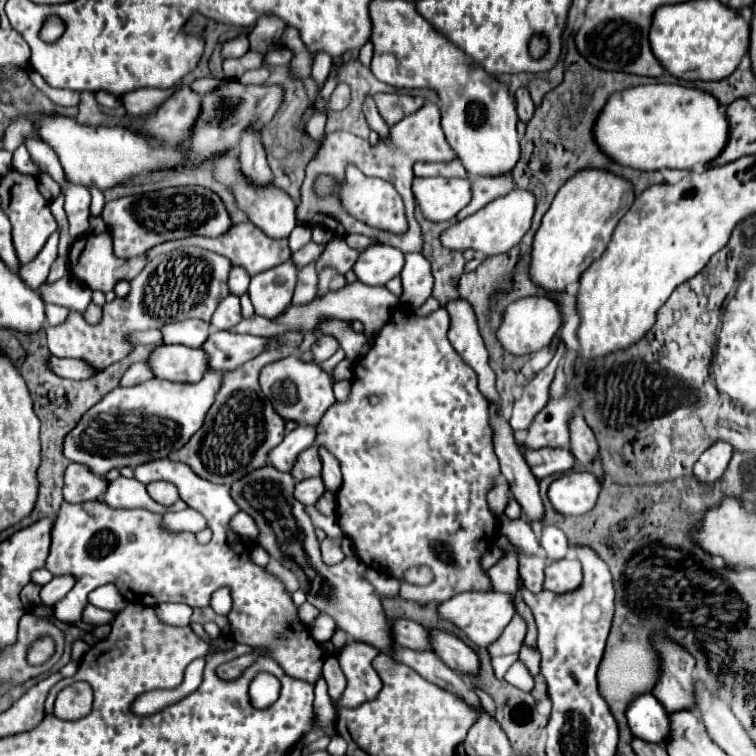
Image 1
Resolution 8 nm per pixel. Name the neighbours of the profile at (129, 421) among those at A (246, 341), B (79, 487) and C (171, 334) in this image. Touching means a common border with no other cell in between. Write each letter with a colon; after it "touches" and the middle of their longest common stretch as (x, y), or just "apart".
A: touches (215, 370)
B: touches (87, 468)
C: apart

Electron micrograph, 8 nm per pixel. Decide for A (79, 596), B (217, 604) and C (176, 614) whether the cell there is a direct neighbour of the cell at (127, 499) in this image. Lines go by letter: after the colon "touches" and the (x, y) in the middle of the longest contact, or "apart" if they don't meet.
A: touches (130, 507)
B: apart
C: apart

